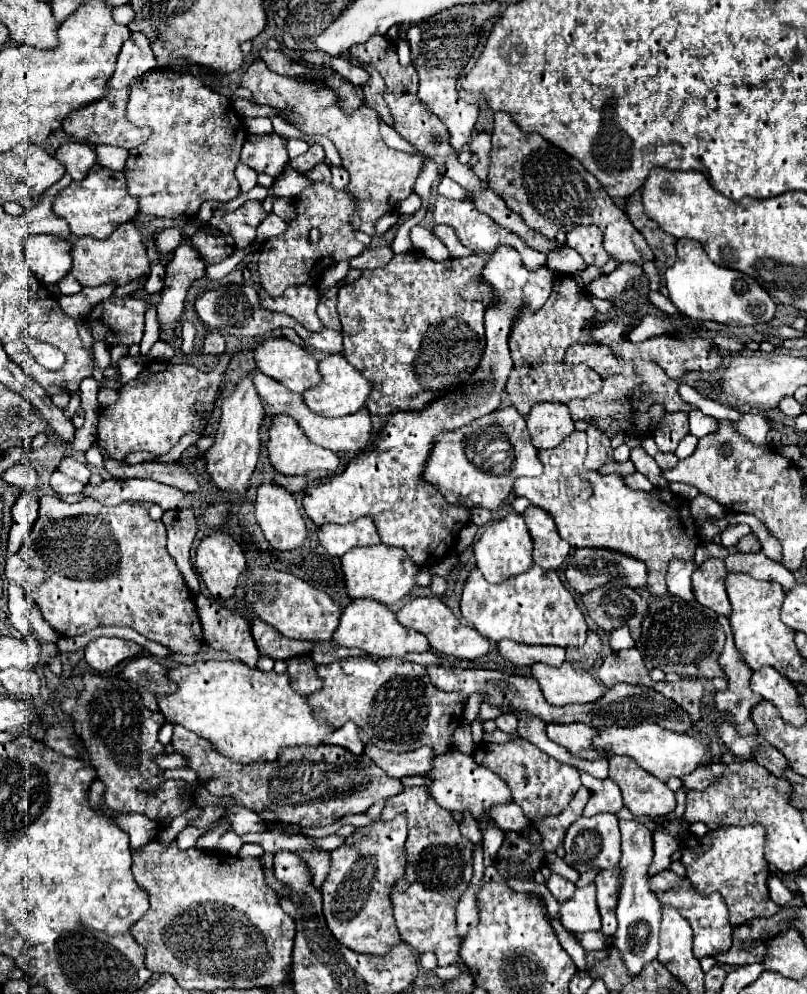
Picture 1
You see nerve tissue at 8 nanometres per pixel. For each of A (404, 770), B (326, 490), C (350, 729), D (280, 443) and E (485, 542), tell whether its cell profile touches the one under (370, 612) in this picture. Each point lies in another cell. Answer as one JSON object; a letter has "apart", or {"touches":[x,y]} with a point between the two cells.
{"A":"apart","B":"apart","C":"apart","D":"apart","E":"apart"}

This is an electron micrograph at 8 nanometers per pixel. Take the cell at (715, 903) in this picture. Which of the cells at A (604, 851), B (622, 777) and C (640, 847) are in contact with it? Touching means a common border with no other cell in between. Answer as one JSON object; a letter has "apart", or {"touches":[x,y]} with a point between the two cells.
{"A":"apart","B":"apart","C":{"touches":[654,892]}}

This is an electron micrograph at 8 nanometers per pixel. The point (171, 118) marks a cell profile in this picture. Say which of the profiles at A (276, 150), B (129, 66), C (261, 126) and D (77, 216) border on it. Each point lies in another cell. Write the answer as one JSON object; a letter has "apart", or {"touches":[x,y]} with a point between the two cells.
{"A":{"touches":[242,147]},"B":{"touches":[150,70]},"C":{"touches":[245,125]},"D":{"touches":[129,193]}}

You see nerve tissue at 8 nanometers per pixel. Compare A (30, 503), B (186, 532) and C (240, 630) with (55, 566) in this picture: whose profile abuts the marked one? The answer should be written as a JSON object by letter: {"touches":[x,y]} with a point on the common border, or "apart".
{"A":{"touches":[27,535]},"B":{"touches":[175,561]},"C":{"touches":[199,618]}}

